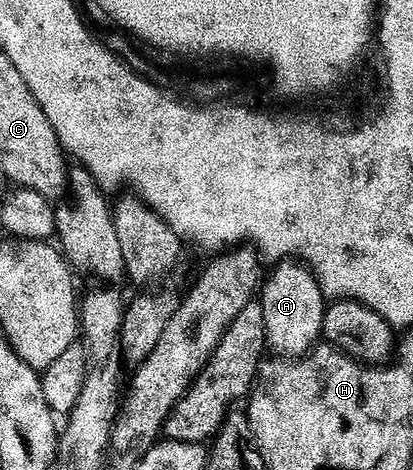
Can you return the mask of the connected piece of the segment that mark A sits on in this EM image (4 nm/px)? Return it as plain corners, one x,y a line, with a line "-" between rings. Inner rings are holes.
283,260
273,267
270,279
263,281
260,286
260,301
264,308
264,324
266,325
266,341
271,351
275,350
275,355
291,354
291,359
297,360
310,353
319,345
322,338
322,325
326,315
328,299
318,287
318,281
313,273
301,261

